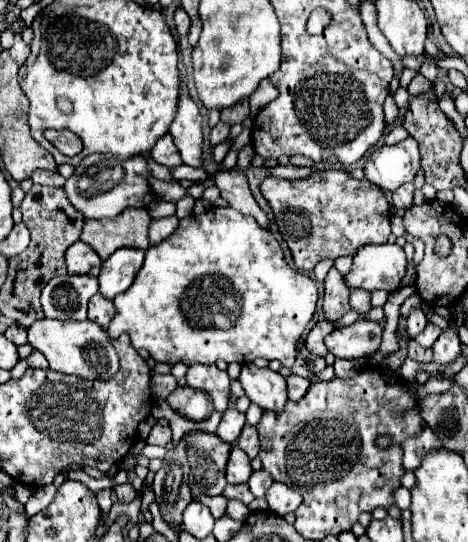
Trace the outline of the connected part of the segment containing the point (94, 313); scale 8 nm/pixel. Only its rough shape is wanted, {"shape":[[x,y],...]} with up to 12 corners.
{"shape":[[100,294],[88,302],[88,320],[106,328],[114,316],[112,300]]}

